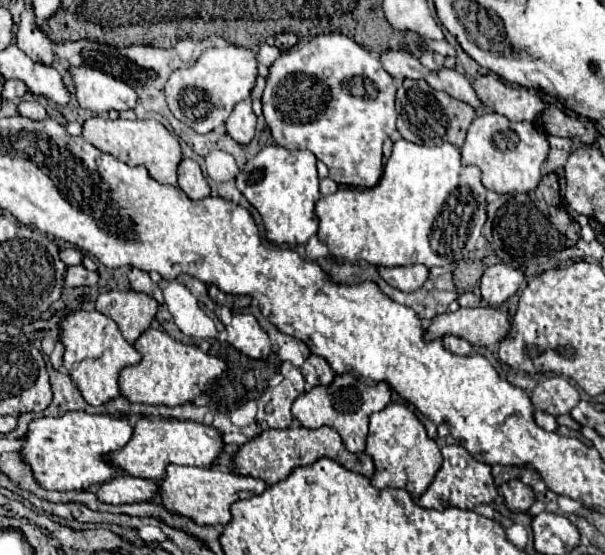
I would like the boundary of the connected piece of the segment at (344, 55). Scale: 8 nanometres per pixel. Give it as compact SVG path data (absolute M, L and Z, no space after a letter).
M344 34L314 36L306 44L300 42L294 48L282 52L282 56L272 64L270 78L266 82L268 84L262 96L264 118L280 146L288 150L308 148L328 166L330 178L338 184L370 188L380 180L382 144L396 130L396 86L394 78L386 74L374 52L364 50Z

